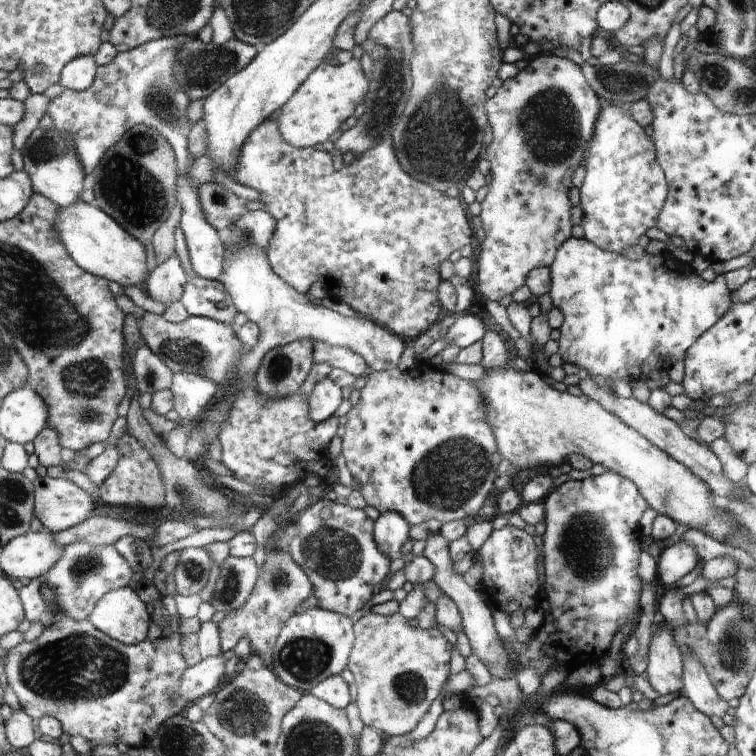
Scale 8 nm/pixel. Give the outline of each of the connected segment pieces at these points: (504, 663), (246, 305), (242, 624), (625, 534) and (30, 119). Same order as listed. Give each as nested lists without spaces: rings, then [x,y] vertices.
[[[440,532],[429,537],[424,542],[423,556],[432,562],[435,567],[433,581],[442,589],[456,605],[461,617],[462,632],[470,639],[472,652],[486,665],[492,678],[506,679],[510,678],[514,672],[509,667],[508,654],[504,648],[504,642],[498,637],[493,626],[493,617],[489,611],[489,606],[480,596],[480,590],[469,586],[462,575],[454,570],[455,562],[450,557],[449,543],[443,538]]]
[[[226,245],[224,264],[224,282],[221,283],[224,288],[228,288],[227,292],[232,296],[232,300],[236,300],[236,310],[242,312],[249,321],[255,322],[260,329],[258,344],[248,349],[238,366],[238,382],[234,386],[240,384],[240,390],[244,390],[246,386],[250,386],[250,382],[256,380],[255,376],[262,359],[269,350],[295,340],[324,340],[330,346],[344,346],[356,354],[362,354],[362,358],[372,371],[397,368],[402,352],[409,345],[402,337],[396,336],[366,317],[341,315],[324,307],[307,294],[296,292],[287,280],[276,276],[268,262],[267,254],[256,246],[246,250]]]
[[[267,547],[266,551],[266,560],[260,568],[259,579],[256,580],[256,592],[251,593],[252,600],[230,612],[217,626],[222,652],[233,650],[240,640],[247,639],[252,654],[259,656],[264,661],[264,666],[272,667],[275,644],[283,628],[293,615],[302,610],[302,604],[313,595],[313,589],[300,564],[286,549]]]
[[[606,471],[597,476],[590,476],[581,481],[568,480],[564,484],[554,487],[548,496],[544,499],[545,507],[545,523],[546,532],[543,535],[544,548],[542,548],[544,558],[544,572],[546,573],[546,580],[544,580],[545,599],[550,603],[550,609],[546,612],[546,618],[542,625],[533,632],[533,636],[528,642],[528,648],[524,654],[520,655],[520,662],[525,667],[535,666],[538,674],[546,675],[552,669],[564,667],[566,670],[574,668],[574,666],[586,665],[587,663],[596,663],[598,658],[604,654],[604,650],[610,646],[610,640],[614,638],[614,632],[618,633],[618,628],[622,629],[622,624],[633,618],[632,622],[637,623],[641,616],[641,610],[634,610],[638,606],[638,596],[640,596],[640,588],[642,582],[636,578],[636,566],[638,566],[638,556],[640,556],[640,516],[646,510],[646,500],[634,482],[627,477],[614,471]]]
[[[31,93],[26,103],[26,118],[15,126],[15,148],[23,151],[28,137],[39,127],[40,120],[48,111],[50,99],[44,93]]]

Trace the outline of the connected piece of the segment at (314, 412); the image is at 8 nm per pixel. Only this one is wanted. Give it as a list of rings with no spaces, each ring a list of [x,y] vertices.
[[[326,377],[314,386],[307,401],[311,419],[316,424],[320,424],[328,420],[330,416],[334,416],[336,408],[342,402],[342,394],[340,394],[340,388],[329,377]]]

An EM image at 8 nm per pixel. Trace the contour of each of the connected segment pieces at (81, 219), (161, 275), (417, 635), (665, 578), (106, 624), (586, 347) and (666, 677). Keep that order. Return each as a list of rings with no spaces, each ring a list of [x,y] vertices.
[[[78,200],[70,206],[60,207],[56,224],[60,242],[68,251],[68,256],[76,261],[81,269],[93,275],[118,282],[122,287],[142,286],[148,278],[148,258],[144,244],[123,226],[119,225],[108,213],[92,203]]]
[[[176,255],[157,265],[146,282],[148,295],[165,306],[183,299],[186,272]]]
[[[372,613],[358,615],[355,625],[356,643],[348,664],[348,670],[354,675],[353,697],[360,719],[364,726],[376,728],[386,737],[408,735],[431,709],[436,696],[442,692],[446,678],[450,674],[450,656],[452,646],[440,634],[440,628],[422,629],[409,626],[408,620],[399,613],[391,616]]]
[[[685,539],[661,550],[657,558],[656,579],[661,585],[675,586],[682,577],[691,572],[699,561],[699,554],[692,543]]]
[[[128,586],[103,596],[92,611],[90,621],[100,632],[125,645],[142,642],[150,628],[144,600]]]
[[[572,237],[559,248],[551,270],[548,294],[554,307],[563,312],[563,326],[559,328],[559,350],[563,362],[576,364],[582,373],[603,381],[638,379],[645,382],[652,370],[660,371],[664,362],[672,364],[687,355],[688,348],[711,327],[715,327],[730,310],[732,294],[722,275],[712,283],[691,272],[684,264],[684,272],[670,270],[664,264],[665,254],[642,254],[638,260],[630,260],[619,253],[604,251],[585,238]]]
[[[655,626],[654,635],[650,640],[650,652],[648,652],[648,667],[646,668],[647,680],[652,685],[652,688],[660,694],[660,697],[673,693],[682,694],[682,650],[676,643],[675,634],[672,629],[658,629]]]

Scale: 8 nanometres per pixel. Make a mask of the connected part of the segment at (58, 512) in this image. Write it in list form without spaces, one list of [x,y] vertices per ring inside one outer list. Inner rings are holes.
[[[38,477],[35,486],[35,516],[52,534],[78,526],[90,518],[92,500],[66,478]]]

